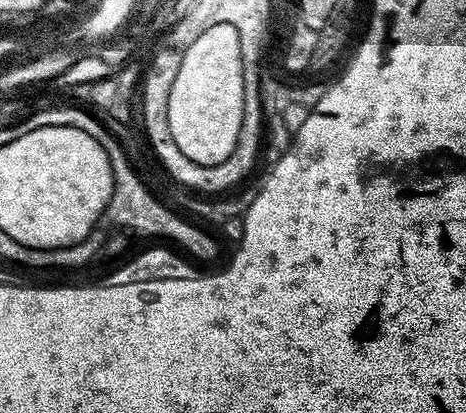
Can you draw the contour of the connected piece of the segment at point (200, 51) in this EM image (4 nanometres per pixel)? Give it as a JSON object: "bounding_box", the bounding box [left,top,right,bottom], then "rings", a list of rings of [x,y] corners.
{"bounding_box":[168,21,244,165],"rings":[[[216,21],[205,28],[187,49],[181,50],[182,62],[168,95],[168,127],[176,147],[180,147],[192,163],[215,165],[224,163],[224,159],[232,155],[232,147],[236,147],[240,135],[244,75],[236,27],[227,21]]]}

